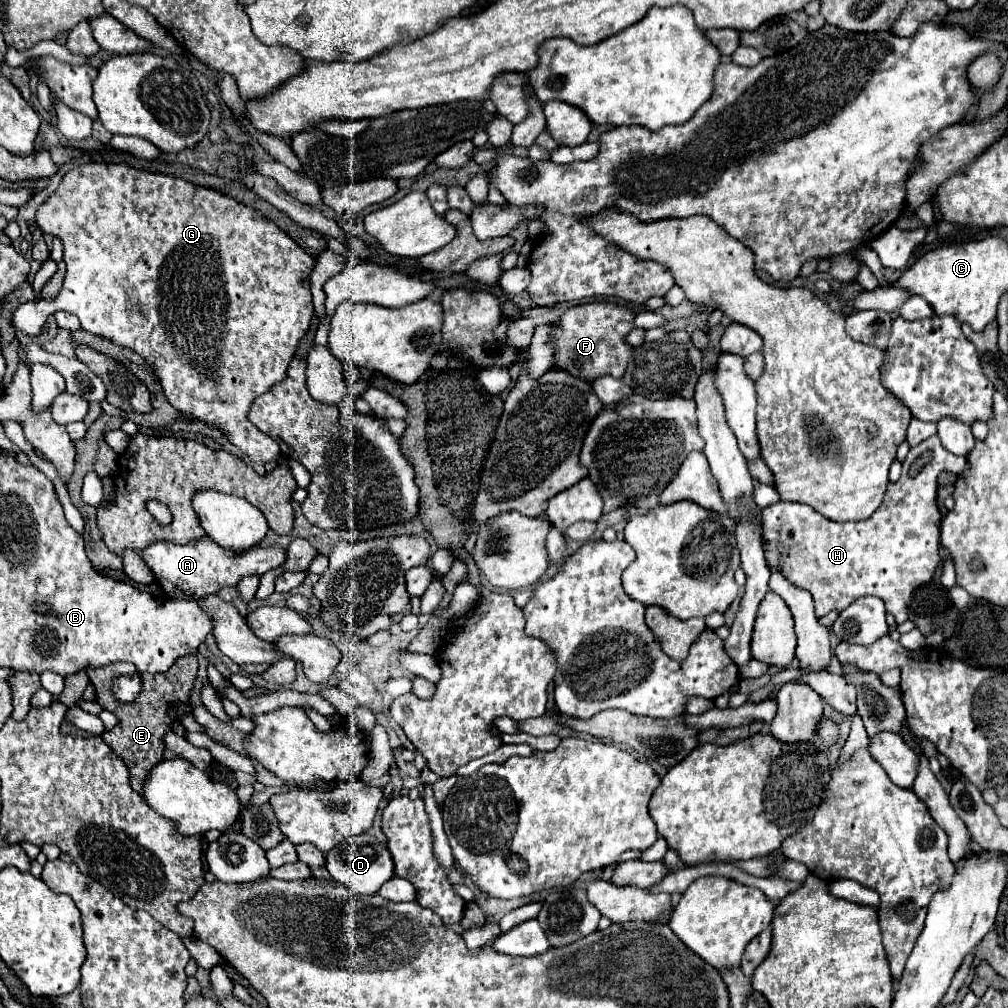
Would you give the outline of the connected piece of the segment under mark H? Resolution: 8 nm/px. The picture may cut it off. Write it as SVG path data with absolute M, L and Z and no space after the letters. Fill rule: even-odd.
M933 435L909 449L909 453L903 461L903 471L901 471L899 481L887 485L883 503L869 519L849 521L849 523L833 523L803 503L779 501L775 505L769 505L761 511L763 537L769 543L767 561L771 567L781 569L781 573L793 585L799 585L801 589L807 589L813 595L815 611L819 617L827 615L833 609L843 611L855 599L859 599L863 595L875 595L885 601L887 613L891 613L897 623L903 623L903 621L907 621L907 603L911 599L913 589L927 583L933 577L933 571L941 561L941 557L939 557L941 512L937 504L937 475L941 471L961 473L963 469L965 469L965 457L949 453L941 445L939 437ZM927 451L933 451L933 459L929 463L925 463L923 467L915 469L917 459ZM789 555L793 555L793 567L779 567L783 557L789 557Z

